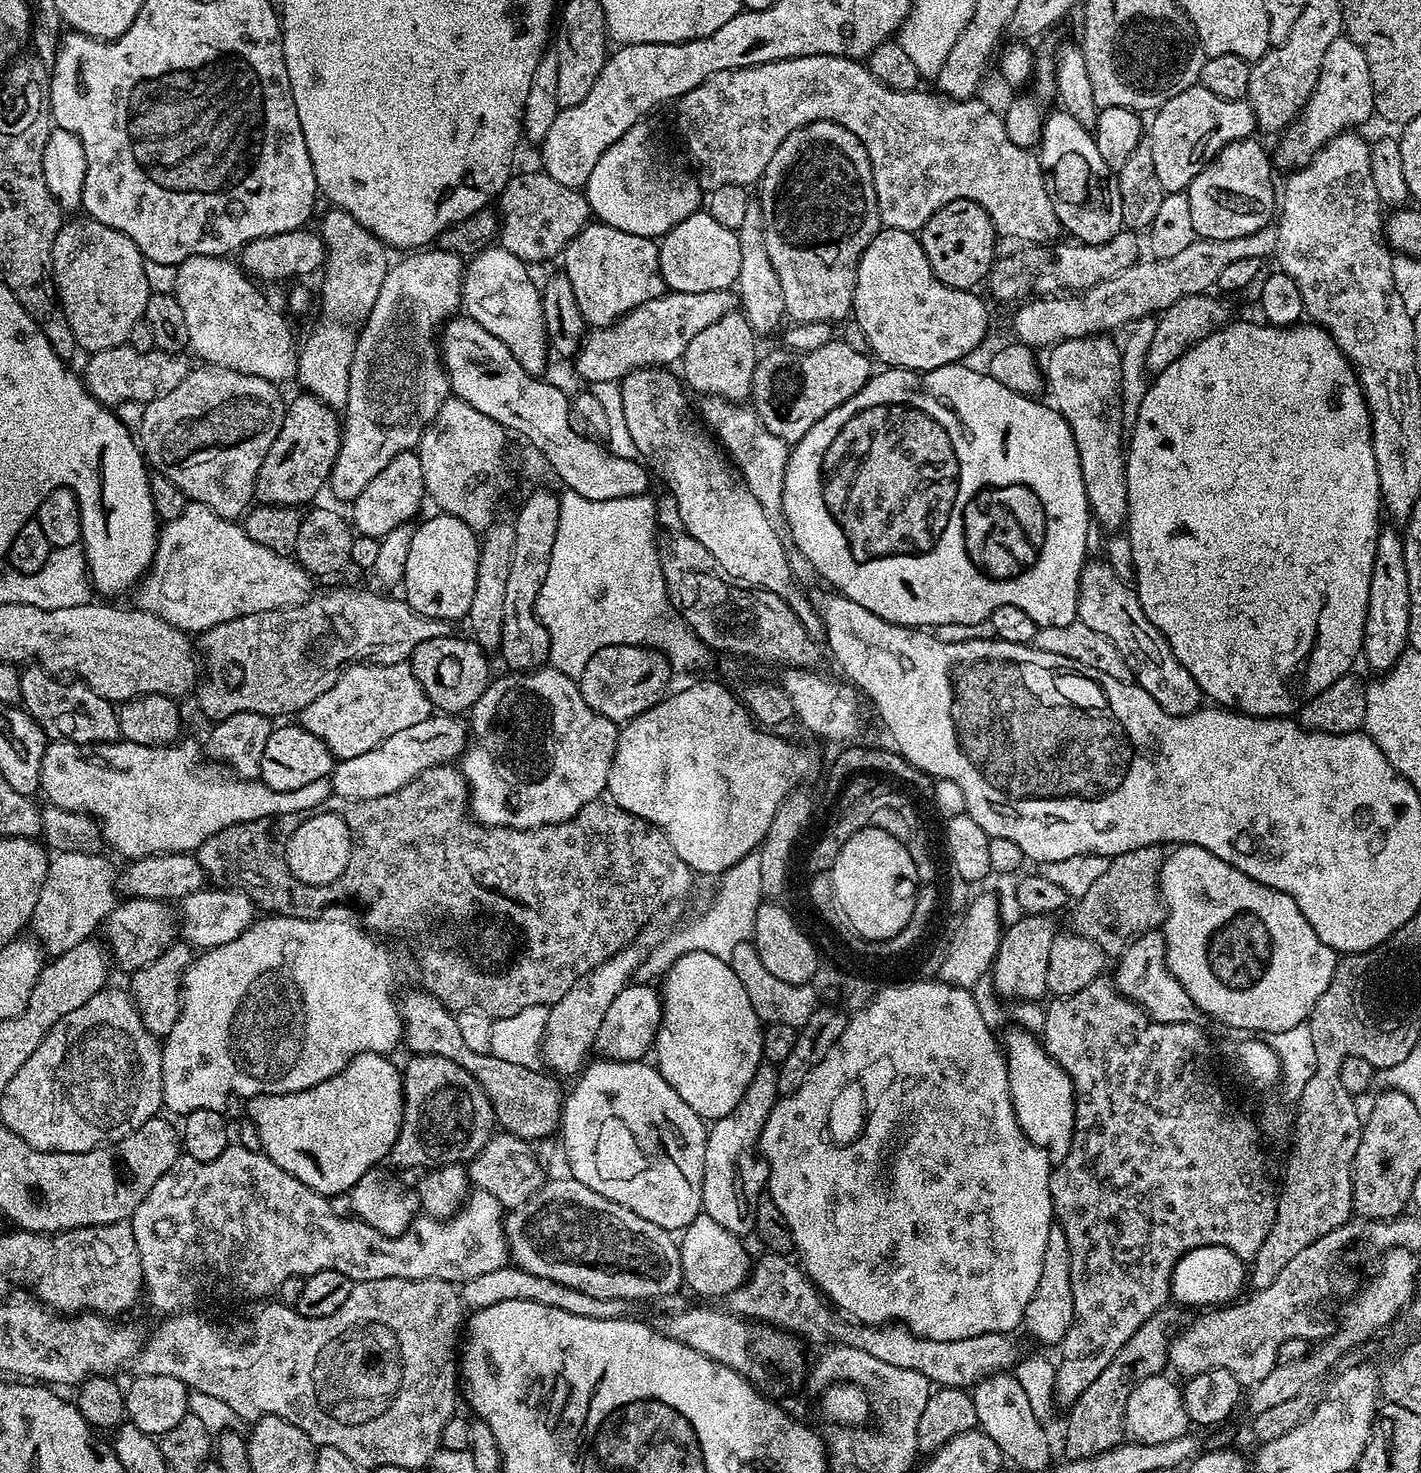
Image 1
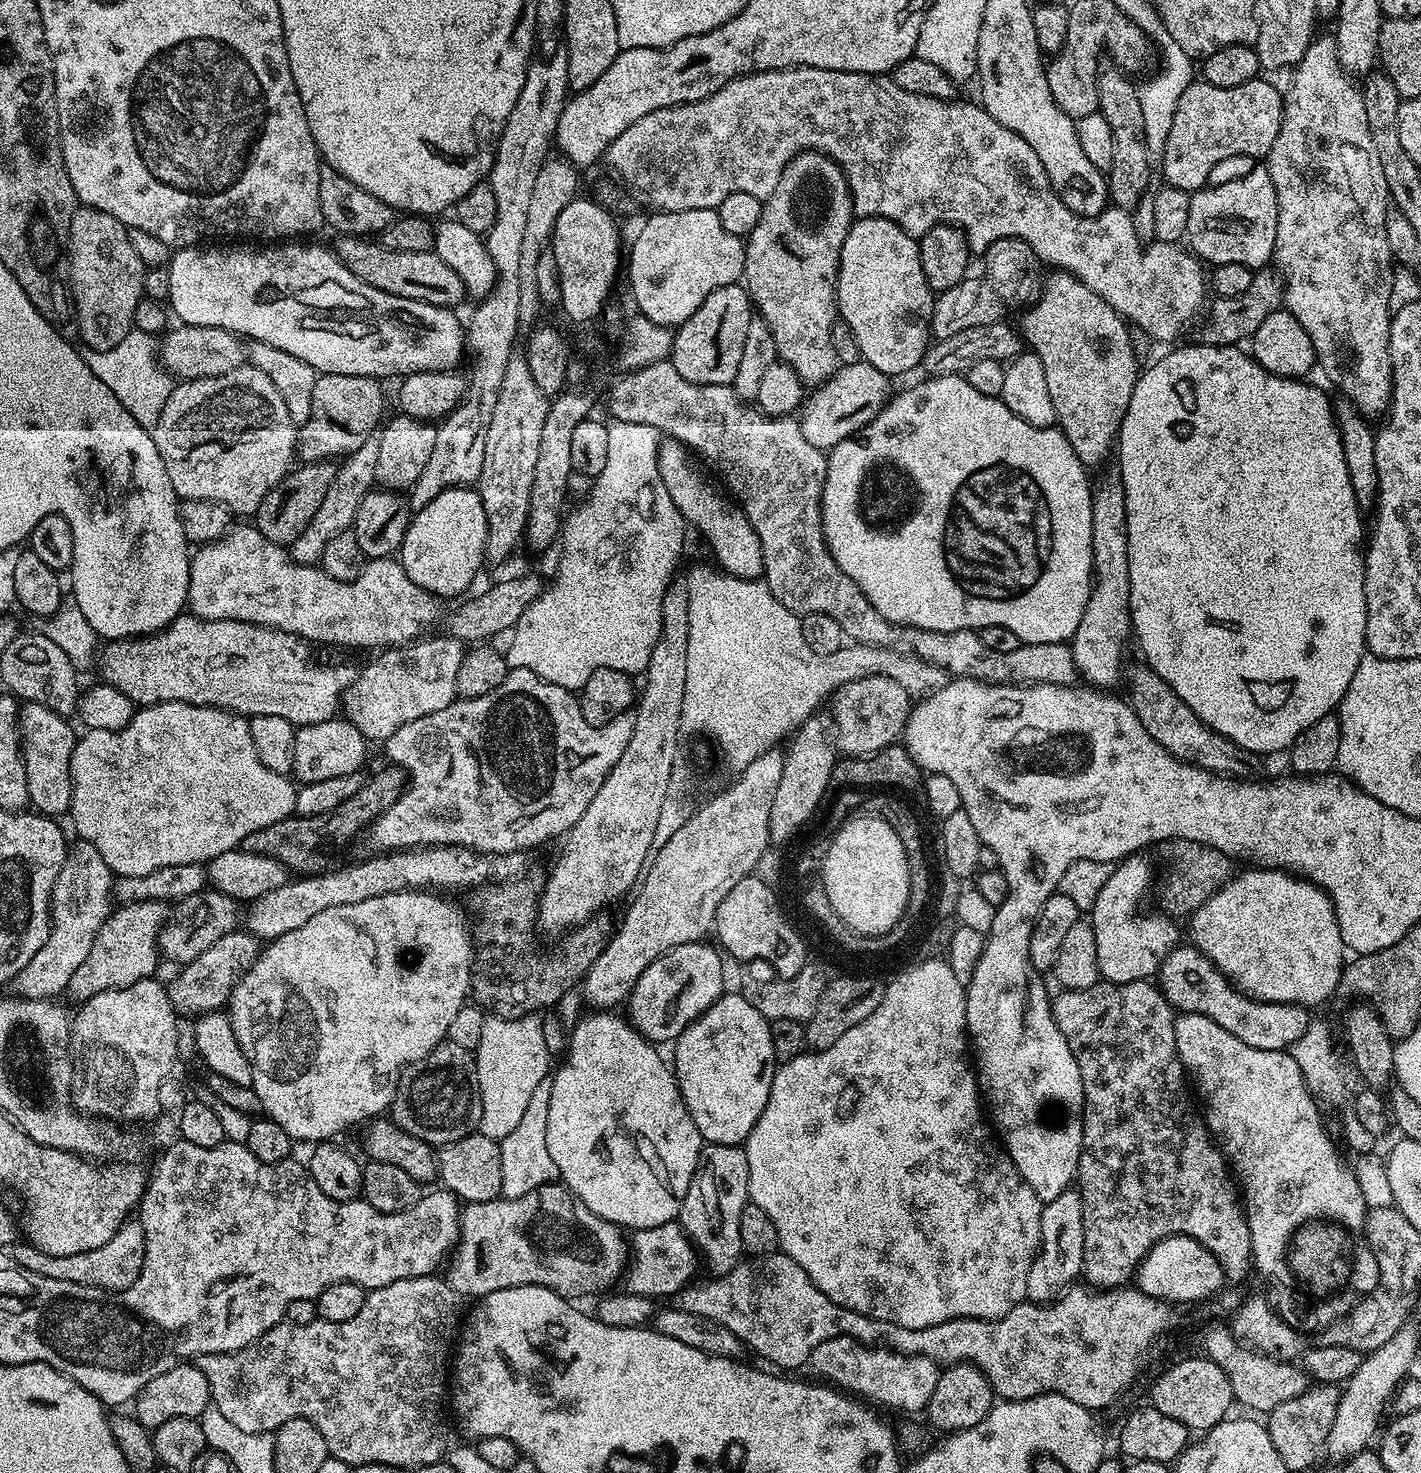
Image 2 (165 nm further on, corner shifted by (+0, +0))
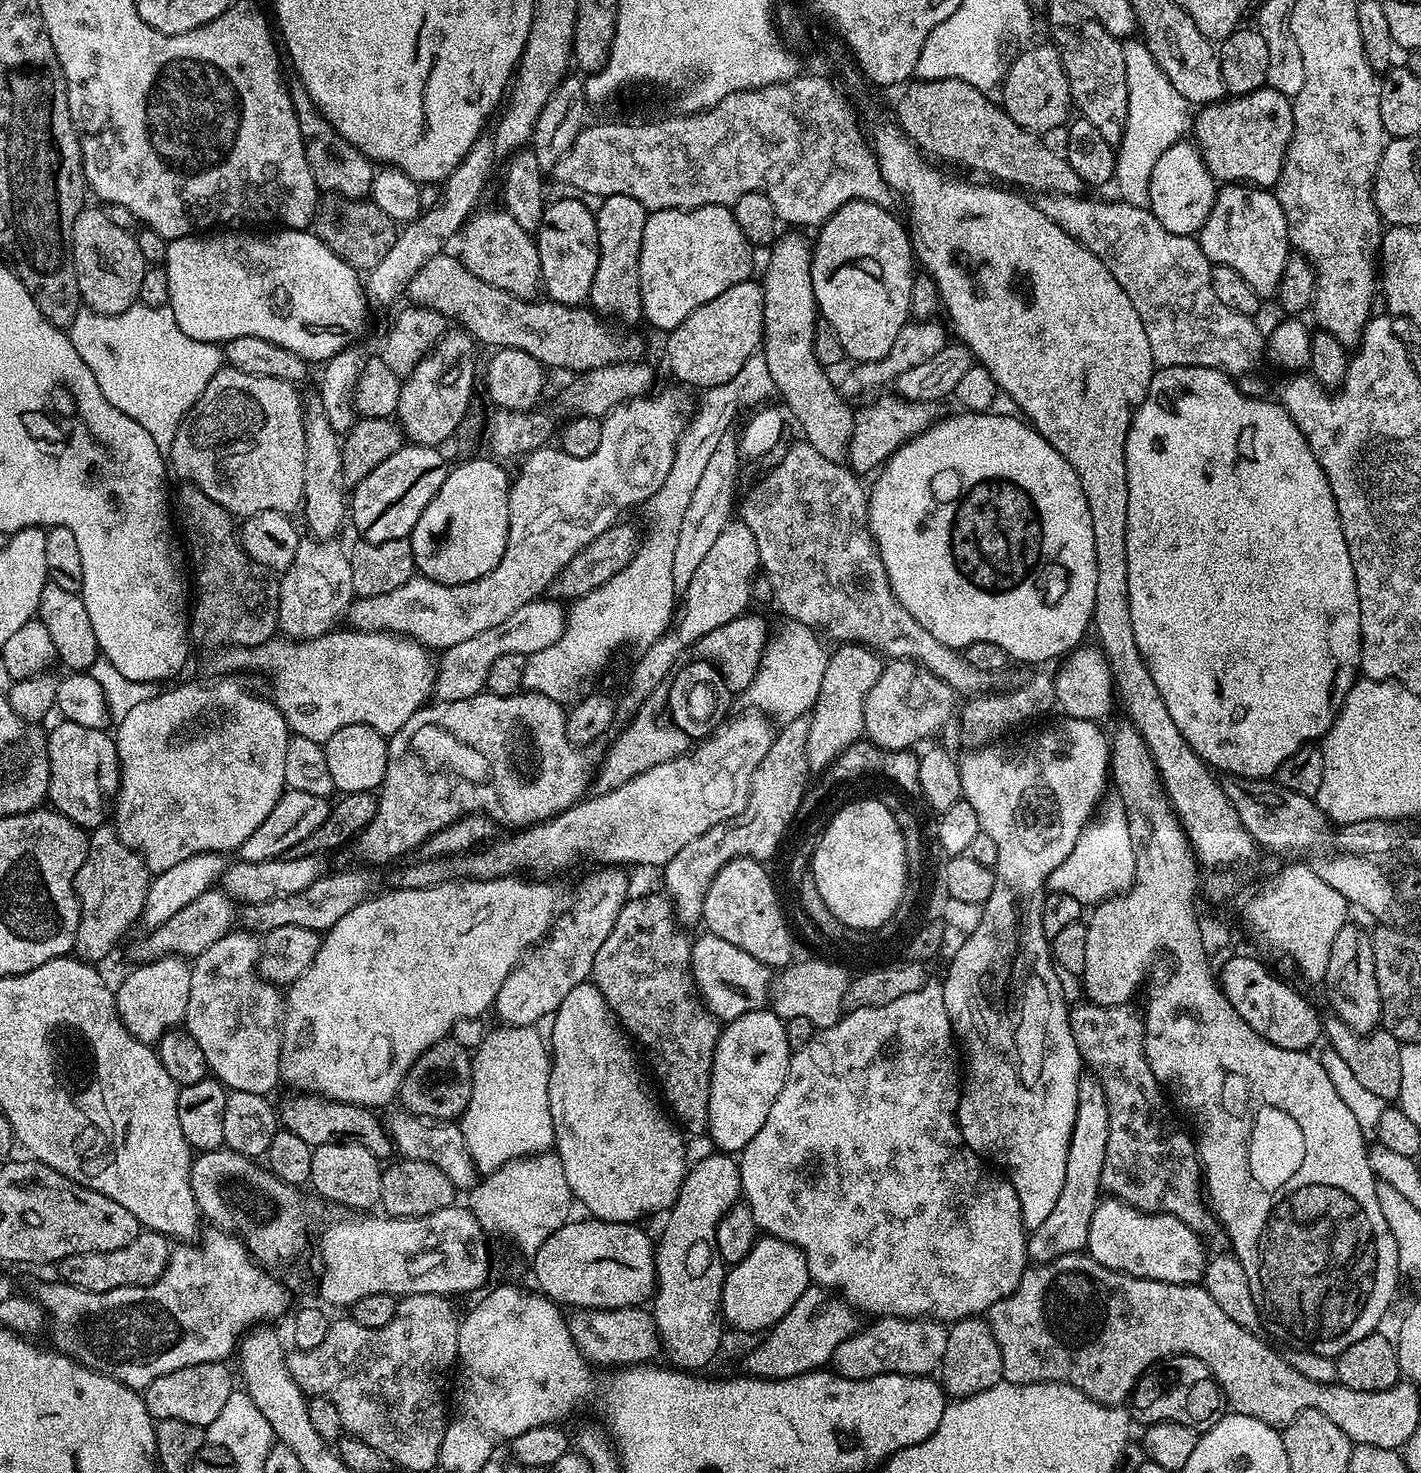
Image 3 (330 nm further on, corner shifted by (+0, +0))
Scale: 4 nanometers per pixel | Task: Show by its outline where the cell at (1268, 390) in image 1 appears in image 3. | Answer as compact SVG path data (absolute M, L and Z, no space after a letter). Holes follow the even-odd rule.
M1183 364L1183 365L1182 365L1182 366L1170 366L1170 367L1169 367L1169 368L1160 368L1160 369L1159 369L1159 370L1157 370L1157 371L1155 371L1155 372L1153 372L1153 374L1152 374L1152 381L1151 381L1151 382L1150 382L1150 390L1149 390L1149 391L1148 391L1148 393L1147 393L1147 394L1146 394L1146 398L1145 398L1145 399L1144 399L1144 400L1143 400L1143 401L1142 401L1142 403L1140 403L1140 405L1138 405L1138 407L1137 407L1137 408L1136 408L1136 411L1135 411L1135 412L1133 412L1133 414L1132 414L1132 425L1131 425L1131 426L1130 426L1130 430L1129 430L1129 431L1128 431L1128 433L1127 433L1127 434L1126 434L1126 490L1127 490L1127 491L1128 491L1128 505L1127 505L1127 506L1126 506L1126 570L1127 570L1127 571L1128 571L1128 577L1129 577L1129 578L1130 578L1130 622L1134 622L1134 642L1138 642L1138 650L1139 650L1139 651L1140 651L1140 653L1141 653L1141 654L1142 654L1142 658L1143 658L1143 659L1144 659L1144 661L1145 661L1145 662L1146 662L1146 666L1147 666L1147 667L1148 667L1148 669L1149 669L1149 670L1150 670L1150 678L1154 678L1154 686L1158 686L1158 694L1162 694L1162 702L1166 702L1166 710L1170 710L1170 718L1174 718L1174 726L1178 726L1178 730L1179 730L1179 731L1180 731L1180 733L1181 733L1181 734L1182 734L1182 738L1186 738L1186 742L1187 742L1187 743L1188 743L1188 745L1190 745L1190 747L1191 747L1191 748L1193 748L1193 749L1194 749L1194 750L1195 750L1195 751L1196 751L1196 753L1197 753L1197 754L1199 754L1199 755L1200 755L1200 757L1202 757L1202 758L1203 758L1203 759L1204 759L1204 763L1205 763L1205 764L1207 764L1207 765L1209 765L1209 766L1211 766L1211 767L1212 767L1212 768L1213 768L1213 769L1215 769L1215 771L1216 771L1216 772L1217 772L1217 773L1220 773L1220 774L1227 774L1227 775L1230 775L1230 776L1239 776L1239 777L1241 777L1241 778L1243 778L1243 779L1246 779L1246 780L1262 780L1262 779L1265 779L1265 778L1272 778L1272 777L1275 777L1275 775L1276 775L1276 767L1277 767L1277 766L1278 766L1278 765L1280 765L1280 764L1281 764L1281 763L1282 763L1282 762L1286 762L1286 758L1290 758L1290 757L1291 757L1291 756L1292 756L1292 755L1293 755L1293 754L1295 754L1295 752L1296 752L1296 751L1297 751L1297 750L1298 750L1298 749L1300 749L1300 748L1301 748L1301 746L1303 746L1303 745L1304 745L1304 744L1311 744L1311 743L1313 743L1313 742L1316 742L1316 741L1319 741L1319 740L1320 740L1320 739L1321 739L1321 738L1322 738L1322 737L1323 737L1323 736L1324 736L1324 735L1326 735L1326 733L1328 733L1328 731L1329 731L1329 730L1330 730L1330 726L1331 726L1331 725L1332 725L1332 724L1333 724L1333 723L1334 723L1334 722L1335 722L1335 720L1336 720L1336 713L1337 713L1337 711L1338 711L1338 709L1339 709L1339 708L1340 708L1340 707L1342 707L1342 706L1343 706L1343 705L1344 705L1344 699L1345 699L1345 698L1346 698L1346 694L1347 694L1347 693L1348 693L1348 692L1349 692L1349 690L1350 690L1350 689L1352 689L1352 685L1353 685L1353 684L1355 684L1355 683L1356 683L1356 681L1357 681L1357 679L1358 679L1358 673L1359 673L1359 672L1360 672L1360 603L1359 603L1359 602L1358 602L1358 590L1357 590L1357 589L1356 589L1356 579L1355 579L1355 578L1354 578L1354 566L1353 566L1353 565L1352 565L1352 563L1351 563L1351 562L1350 562L1350 550L1346 550L1346 538L1345 538L1345 537L1344 537L1344 535L1343 535L1343 534L1342 534L1342 522L1341 522L1341 521L1340 521L1340 519L1339 519L1339 518L1338 518L1338 506L1337 506L1337 505L1336 505L1336 503L1335 503L1335 502L1334 502L1334 494L1333 494L1333 493L1332 493L1332 491L1331 491L1331 490L1330 490L1330 482L1329 482L1329 481L1328 481L1328 479L1327 479L1327 478L1326 478L1326 474L1325 474L1325 473L1324 473L1324 471L1323 471L1323 470L1322 470L1322 466L1318 466L1318 458L1314 458L1314 450L1310 450L1310 446L1309 446L1309 445L1308 445L1308 443L1307 443L1307 442L1306 442L1306 438L1305 438L1305 437L1304 437L1304 435L1303 435L1303 434L1302 434L1302 430L1298 430L1298 426L1297 426L1297 425L1296 425L1296 423L1295 423L1295 422L1294 422L1294 418L1290 418L1290 414L1289 414L1289 413L1288 413L1288 411L1287 411L1287 410L1286 410L1286 409L1284 409L1284 405L1283 405L1283 404L1281 404L1281 403L1279 403L1279 402L1277 402L1277 401L1276 401L1276 400L1275 400L1275 399L1272 399L1272 400L1273 400L1273 401L1272 401L1272 400L1264 400L1264 399L1265 399L1265 398L1261 398L1261 397L1260 397L1260 396L1247 396L1247 395L1246 395L1246 394L1242 394L1242 393L1240 393L1240 392L1239 392L1239 386L1238 386L1238 384L1237 384L1237 381L1236 381L1236 380L1235 380L1235 379L1233 379L1233 377L1231 377L1231 376L1229 376L1229 375L1228 375L1228 373L1227 373L1227 372L1222 372L1222 371L1220 371L1220 369L1219 369L1219 368L1202 368L1202 367L1200 367L1200 366L1198 366L1198 365L1197 365L1197 364Z

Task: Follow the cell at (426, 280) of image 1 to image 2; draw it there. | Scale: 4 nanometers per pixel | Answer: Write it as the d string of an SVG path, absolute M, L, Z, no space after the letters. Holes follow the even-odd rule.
M370 438L362 446L358 446L358 450L351 452L337 467L334 482L330 482L330 490L326 490L326 498L322 498L322 506L318 506L318 514L310 518L310 526L306 526L306 530L298 534L298 538L290 546L290 555L293 560L300 564L315 565L322 558L322 550L326 550L326 542L351 529L362 498L366 493L373 491L376 484L377 466L378 443Z

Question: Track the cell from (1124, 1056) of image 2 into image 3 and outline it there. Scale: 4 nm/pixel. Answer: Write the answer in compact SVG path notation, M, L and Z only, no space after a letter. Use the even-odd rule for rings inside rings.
M1083 1003L1069 1011L1068 1021L1080 1059L1087 1071L1099 1080L1108 1103L1110 1136L1106 1138L1101 1189L1140 1212L1178 1218L1213 1253L1223 1253L1229 1247L1228 1234L1206 1203L1202 1165L1193 1137L1172 1121L1165 1089L1154 1078L1150 1062L1146 1062L1141 1009L1132 1008L1131 1003Z

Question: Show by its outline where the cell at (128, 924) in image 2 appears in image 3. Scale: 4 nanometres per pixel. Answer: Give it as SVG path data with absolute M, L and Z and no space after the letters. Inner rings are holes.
M213 886L204 892L190 906L182 906L178 914L157 928L151 929L141 940L132 944L132 956L136 962L151 962L160 960L164 956L178 956L181 958L195 958L201 956L218 938L233 931L234 921L238 916L237 905L228 896L228 893L219 887Z

